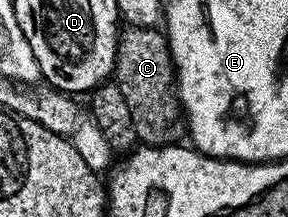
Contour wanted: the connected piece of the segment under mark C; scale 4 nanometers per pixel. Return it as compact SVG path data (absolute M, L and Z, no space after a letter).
M130 26L121 30L116 46L114 81L122 89L122 97L126 97L126 105L130 105L130 118L134 120L136 137L141 144L171 147L185 138L186 120L176 90L176 67L163 30Z

